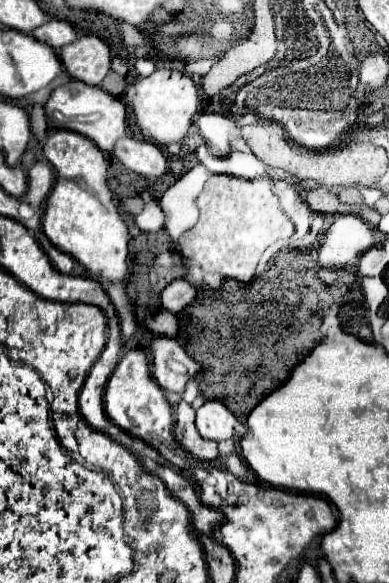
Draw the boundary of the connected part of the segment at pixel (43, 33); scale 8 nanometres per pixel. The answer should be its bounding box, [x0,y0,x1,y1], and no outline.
[33,19,77,49]

